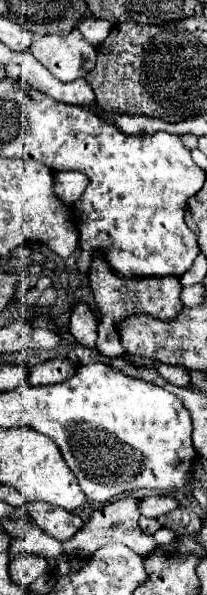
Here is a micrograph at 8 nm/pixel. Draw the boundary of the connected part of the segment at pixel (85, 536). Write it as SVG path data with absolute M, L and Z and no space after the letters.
M119 498L119 500L107 502L103 508L95 510L93 516L89 518L89 522L85 522L85 528L81 528L81 532L77 532L77 536L73 536L71 556L85 558L85 556L89 556L89 552L95 552L97 548L105 546L107 542L121 542L121 544L129 546L133 552L139 552L143 556L151 554L157 548L157 542L153 536L143 534L141 528L137 526L137 520L141 516L139 502L141 502L139 498Z

